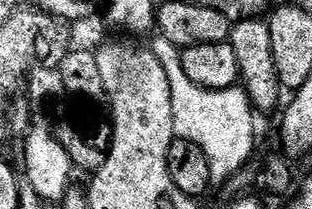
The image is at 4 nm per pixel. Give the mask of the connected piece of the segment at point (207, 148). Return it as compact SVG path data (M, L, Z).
M159 37L153 45L153 52L165 67L165 75L169 75L171 102L173 103L173 127L175 136L180 141L192 141L205 151L209 159L211 180L216 186L226 186L236 173L244 168L243 164L251 157L255 149L255 117L247 93L242 87L233 89L202 89L185 75L185 67L180 46L169 43L169 39Z

